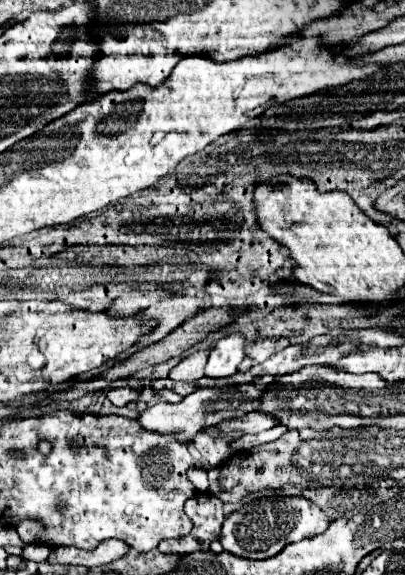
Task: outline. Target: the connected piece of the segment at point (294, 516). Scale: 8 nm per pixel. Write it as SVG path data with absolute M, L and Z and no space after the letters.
M294 495L272 497L272 499L260 499L248 503L238 511L230 513L224 521L218 541L222 543L224 551L230 551L232 555L246 559L268 559L278 555L288 543L296 543L314 537L318 533L324 533L330 523L332 519L328 519L318 505L314 505L304 497L294 497Z

